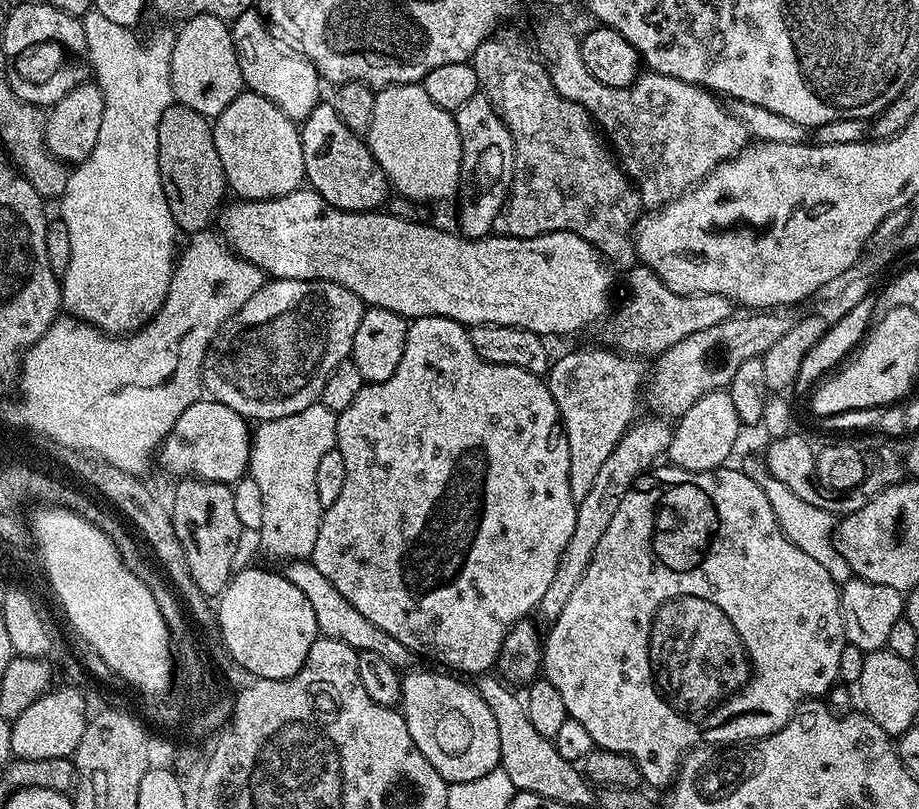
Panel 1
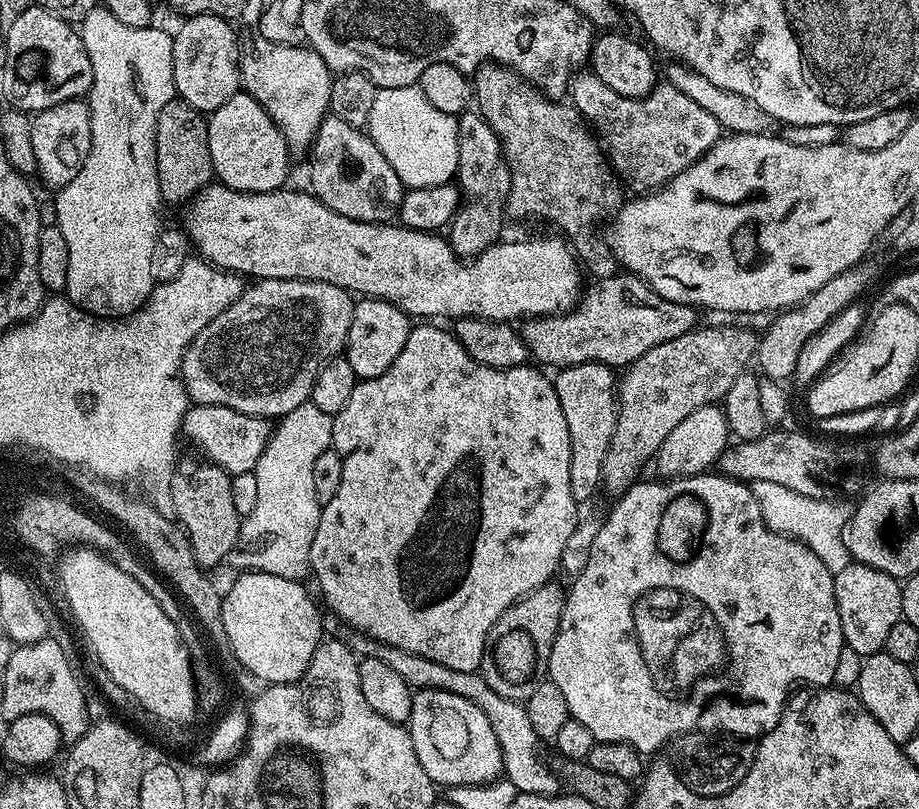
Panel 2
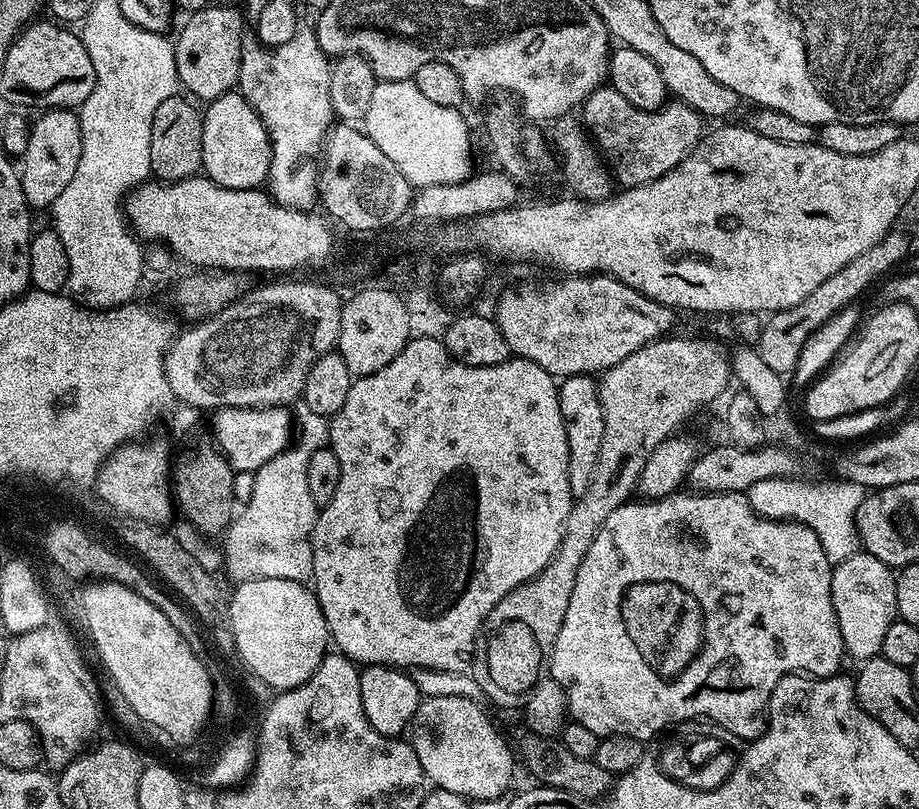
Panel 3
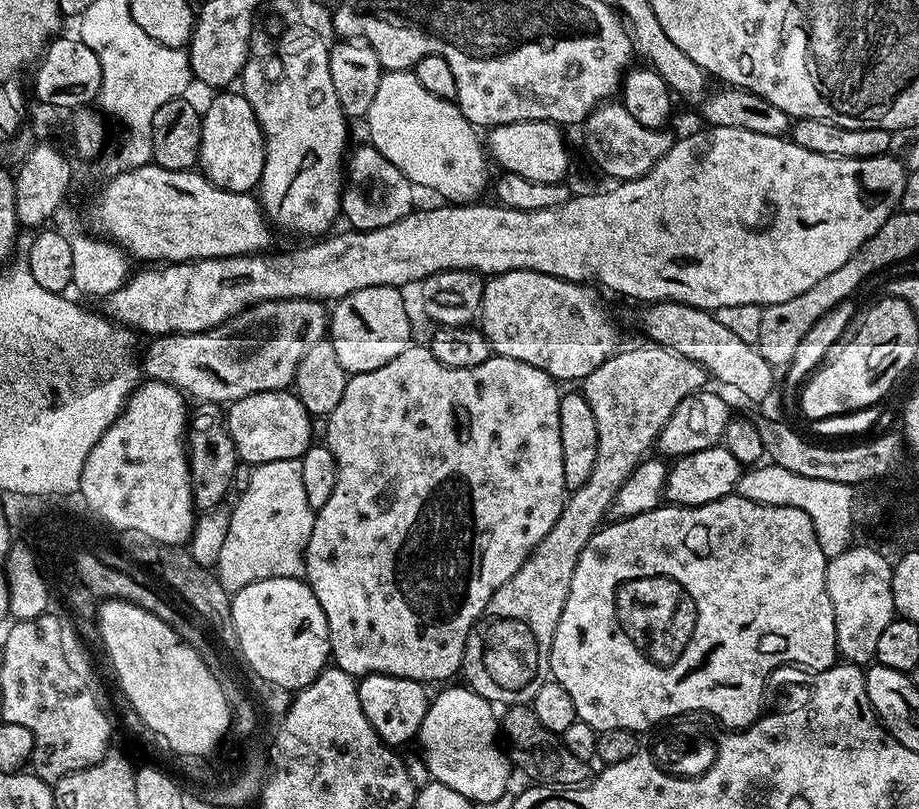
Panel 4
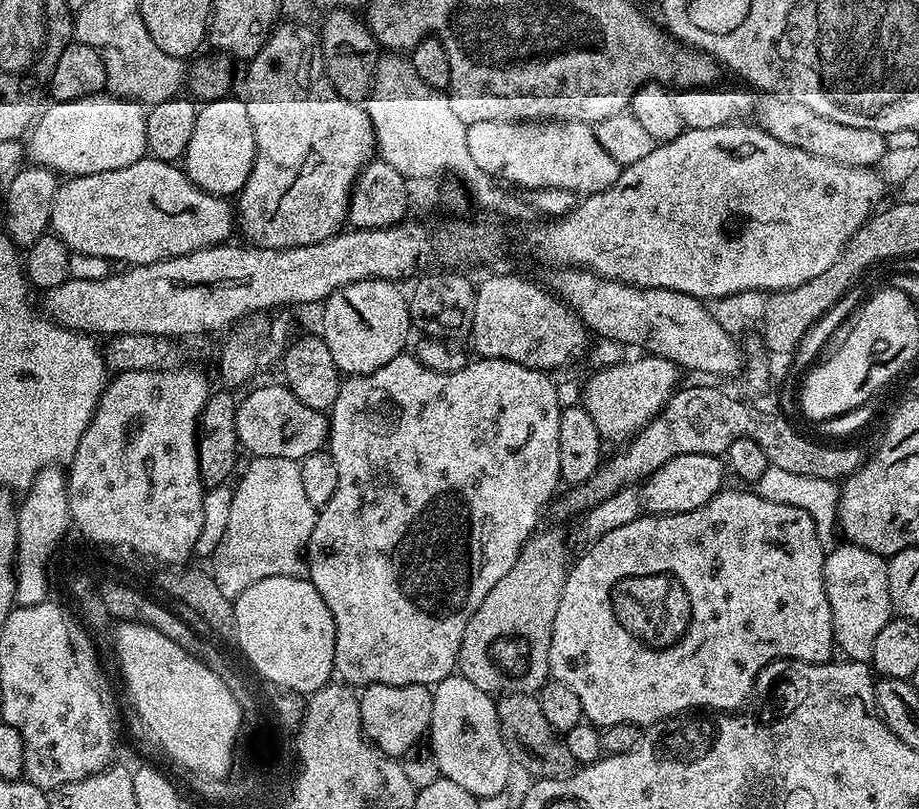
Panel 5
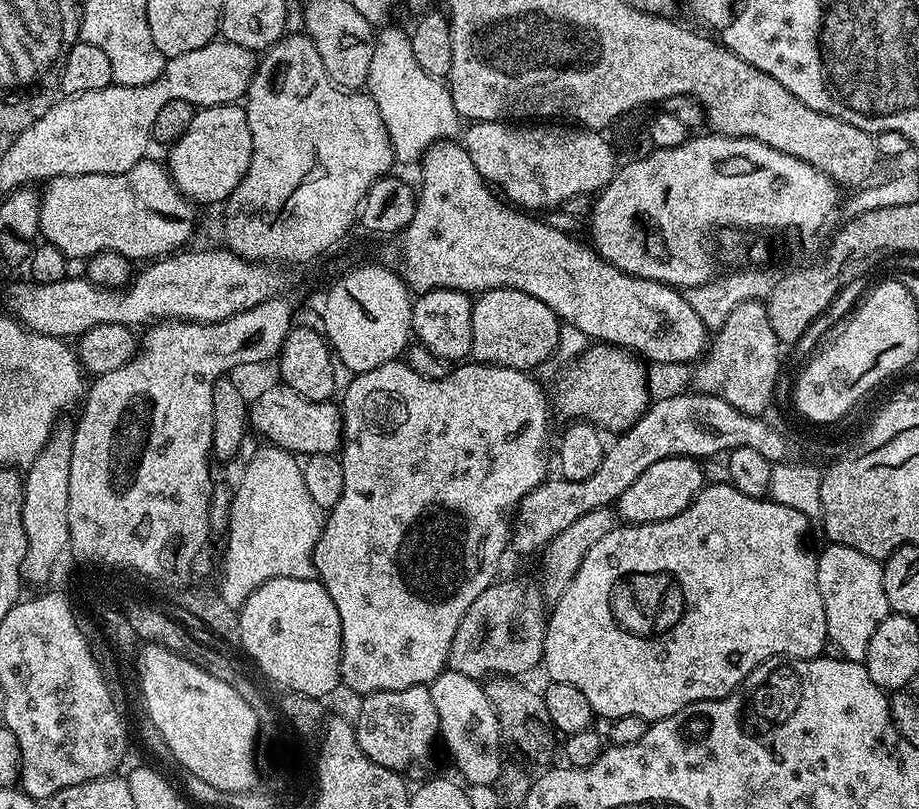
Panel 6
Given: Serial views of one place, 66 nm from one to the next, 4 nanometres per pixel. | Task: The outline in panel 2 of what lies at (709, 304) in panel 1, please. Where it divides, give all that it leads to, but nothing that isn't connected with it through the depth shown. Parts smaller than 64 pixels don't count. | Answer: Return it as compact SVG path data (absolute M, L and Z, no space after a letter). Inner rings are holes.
M621 270L615 276L592 282L589 288L587 285L577 307L555 316L525 319L522 335L531 359L549 364L552 370L575 364L606 364L613 370L623 370L642 358L646 350L691 332L698 324L696 315L697 309L662 298L645 280Z

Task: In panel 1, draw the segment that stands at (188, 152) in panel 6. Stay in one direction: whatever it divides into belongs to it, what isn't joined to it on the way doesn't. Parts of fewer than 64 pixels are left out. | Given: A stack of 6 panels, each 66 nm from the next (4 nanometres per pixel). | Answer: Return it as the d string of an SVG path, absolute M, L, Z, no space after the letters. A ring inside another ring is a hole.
M243 91L220 116L215 117L212 125L214 146L218 146L218 158L222 158L222 170L229 189L236 191L241 200L269 200L282 198L295 192L305 183L304 159L302 158L302 142L297 121L291 120L274 102L262 98L257 92Z

